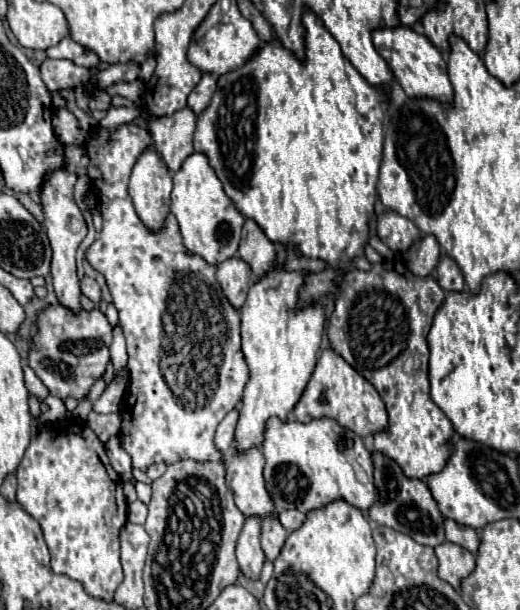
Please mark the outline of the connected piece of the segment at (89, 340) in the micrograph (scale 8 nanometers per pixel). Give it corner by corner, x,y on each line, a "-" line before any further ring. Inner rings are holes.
47,305
37,317
39,333
29,351
29,365
47,385
51,395
61,399
75,397
81,401
89,387
105,373
109,363
109,345
113,339
111,325
101,311
81,311
77,317
61,311
61,305

